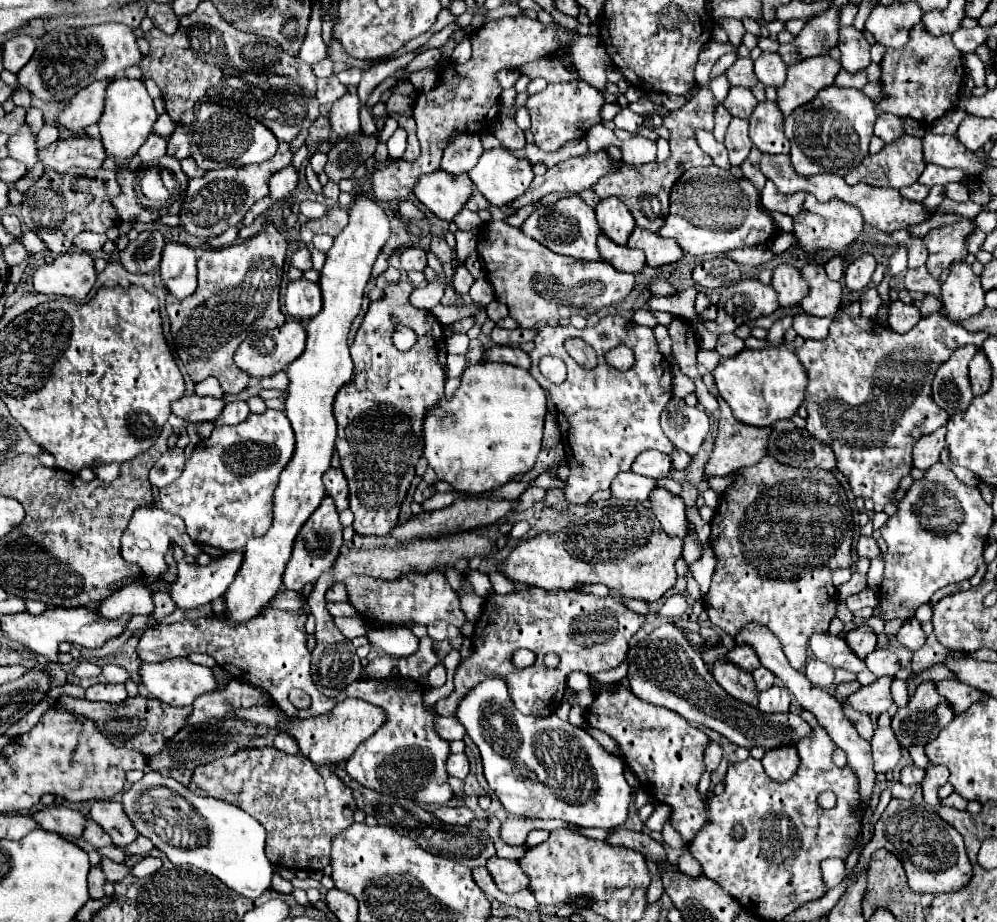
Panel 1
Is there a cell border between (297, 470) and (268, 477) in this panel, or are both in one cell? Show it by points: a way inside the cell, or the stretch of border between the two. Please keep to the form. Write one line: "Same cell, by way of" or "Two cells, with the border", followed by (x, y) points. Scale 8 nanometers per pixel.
Two cells, with the border (274, 504), (274, 491), (278, 486), (279, 478), (281, 477), (282, 471), (284, 471), (286, 465), (289, 465), (290, 459), (294, 456), (295, 443)

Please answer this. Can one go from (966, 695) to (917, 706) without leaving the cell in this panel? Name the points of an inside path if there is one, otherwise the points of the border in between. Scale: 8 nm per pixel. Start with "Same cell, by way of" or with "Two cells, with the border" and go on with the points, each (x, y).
Two cells, with the border (937, 682), (937, 690), (944, 697), (946, 697), (946, 699), (948, 699), (950, 705), (953, 705), (955, 716)

